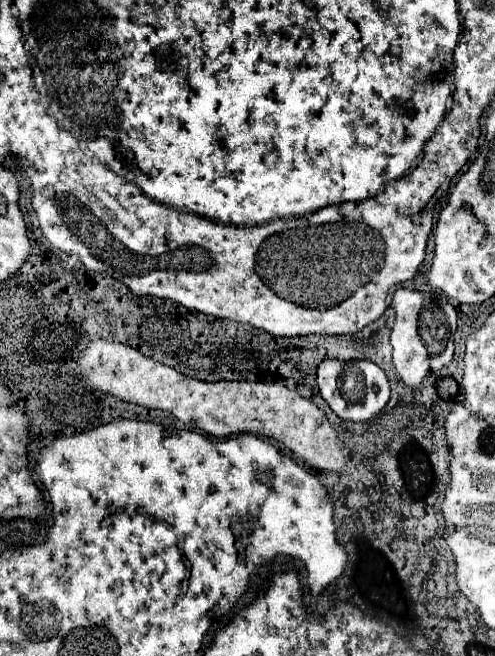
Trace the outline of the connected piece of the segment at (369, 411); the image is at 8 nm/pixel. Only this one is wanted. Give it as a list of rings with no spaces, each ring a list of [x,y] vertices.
[[[325,359],[317,369],[317,387],[331,411],[343,421],[369,421],[389,401],[389,381],[381,367],[371,361],[341,361]]]

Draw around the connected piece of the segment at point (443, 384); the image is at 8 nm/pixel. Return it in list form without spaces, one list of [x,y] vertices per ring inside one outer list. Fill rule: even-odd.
[[[447,377],[447,379],[441,379],[441,381],[437,383],[437,391],[439,391],[439,397],[441,397],[441,399],[453,401],[455,395],[457,395],[457,391],[459,391],[459,387],[457,387],[457,381],[455,381],[455,379]]]

